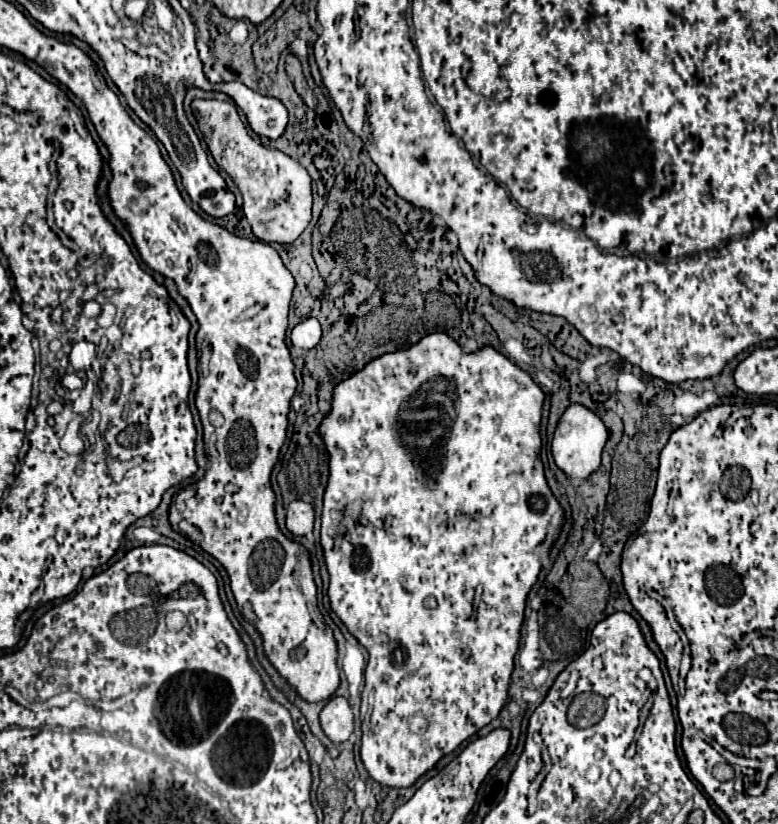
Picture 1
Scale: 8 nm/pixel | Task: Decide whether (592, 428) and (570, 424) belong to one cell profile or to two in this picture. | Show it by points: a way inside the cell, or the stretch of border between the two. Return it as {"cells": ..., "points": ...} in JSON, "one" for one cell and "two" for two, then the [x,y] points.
{"cells":"one","points":[[581,423]]}

